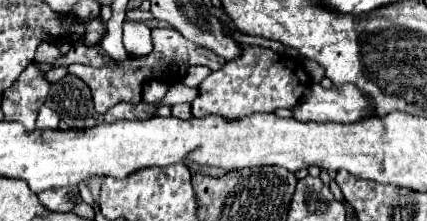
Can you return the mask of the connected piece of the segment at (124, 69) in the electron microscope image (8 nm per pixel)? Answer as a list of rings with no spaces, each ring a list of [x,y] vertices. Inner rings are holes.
[[[153,29],[151,37],[153,37],[153,51],[149,55],[127,57],[125,61],[109,61],[109,63],[105,63],[105,67],[91,67],[91,65],[83,65],[83,63],[75,63],[75,65],[67,67],[69,75],[83,79],[87,83],[87,87],[91,89],[97,113],[105,113],[109,107],[113,107],[121,101],[139,103],[141,93],[143,93],[143,85],[149,79],[159,79],[167,85],[175,85],[175,83],[185,79],[187,69],[191,65],[205,65],[207,67],[207,63],[201,63],[201,61],[215,61],[213,71],[217,71],[225,63],[225,59],[215,55],[213,51],[187,41],[177,29]]]

